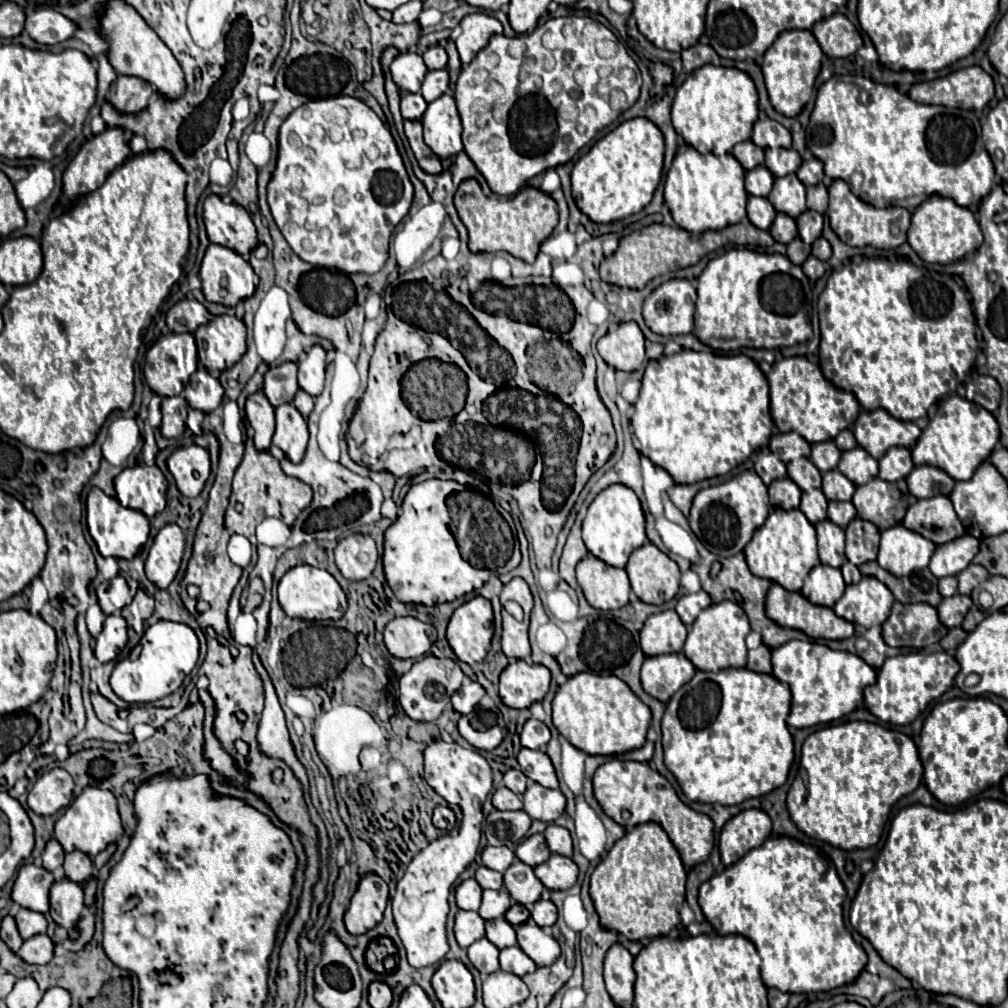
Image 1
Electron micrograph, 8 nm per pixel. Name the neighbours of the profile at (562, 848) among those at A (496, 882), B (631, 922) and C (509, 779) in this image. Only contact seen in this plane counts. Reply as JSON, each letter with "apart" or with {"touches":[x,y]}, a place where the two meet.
{"A":"apart","B":"apart","C":"apart"}

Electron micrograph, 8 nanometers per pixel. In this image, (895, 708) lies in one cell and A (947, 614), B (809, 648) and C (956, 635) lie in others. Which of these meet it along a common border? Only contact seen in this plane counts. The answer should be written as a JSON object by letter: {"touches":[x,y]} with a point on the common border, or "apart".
{"A":"apart","B":{"touches":[868,686]},"C":{"touches":[945,651]}}

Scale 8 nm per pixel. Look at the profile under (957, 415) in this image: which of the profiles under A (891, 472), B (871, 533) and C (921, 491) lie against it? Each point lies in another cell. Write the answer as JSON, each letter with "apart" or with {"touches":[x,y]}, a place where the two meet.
{"A":{"touches":[912,458]},"B":"apart","C":{"touches":[939,468]}}

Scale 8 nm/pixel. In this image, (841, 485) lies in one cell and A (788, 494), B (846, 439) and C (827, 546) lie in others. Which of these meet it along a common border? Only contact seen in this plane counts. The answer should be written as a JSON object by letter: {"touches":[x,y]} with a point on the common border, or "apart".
{"A":"apart","B":"apart","C":"apart"}

